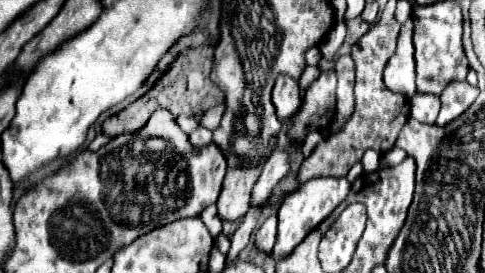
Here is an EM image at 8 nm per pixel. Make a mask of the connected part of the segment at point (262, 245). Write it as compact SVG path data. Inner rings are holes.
M269 216L265 220L265 224L257 230L255 234L255 244L257 244L257 250L269 254L273 244L275 244L275 236L277 236L277 216Z

